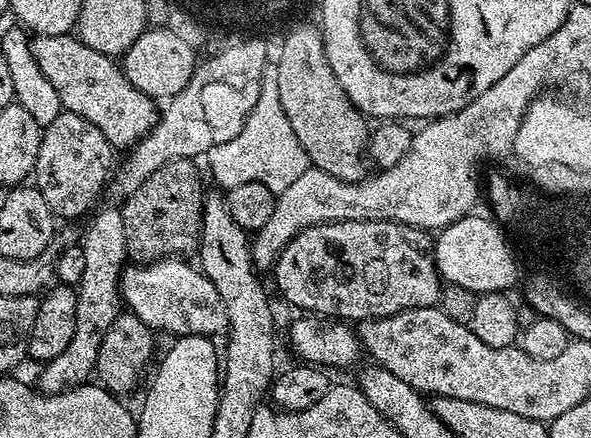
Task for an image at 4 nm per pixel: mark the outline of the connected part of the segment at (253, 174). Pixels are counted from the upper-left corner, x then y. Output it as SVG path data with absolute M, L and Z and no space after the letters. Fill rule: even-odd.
M268 65L264 71L260 96L245 121L245 127L232 141L210 148L206 160L220 189L258 181L277 193L290 189L290 185L310 166L290 121L286 121L282 101L278 101L278 69L275 65Z

